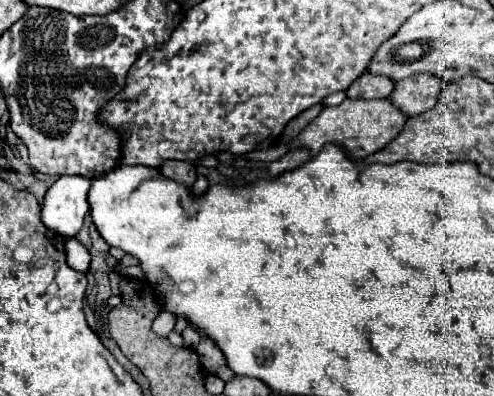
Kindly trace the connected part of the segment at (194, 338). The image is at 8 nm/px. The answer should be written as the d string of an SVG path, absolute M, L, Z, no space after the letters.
M187 326L181 334L183 334L183 340L185 340L187 348L197 348L197 344L201 342L201 334L195 326Z

